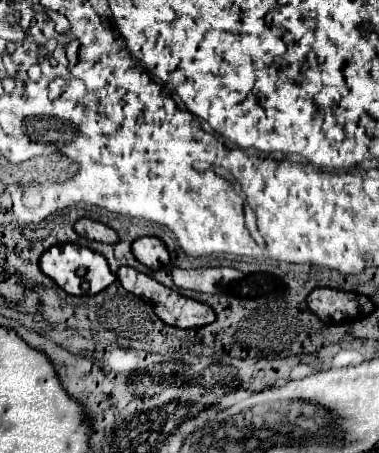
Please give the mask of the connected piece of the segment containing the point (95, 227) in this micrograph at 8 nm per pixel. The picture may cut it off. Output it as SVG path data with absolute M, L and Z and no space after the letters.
M88 217L78 219L76 225L74 225L74 231L76 231L80 237L94 239L94 241L100 241L100 243L116 243L116 241L118 241L118 235L114 233L114 229L106 227L106 225L100 223L100 221L88 219Z

